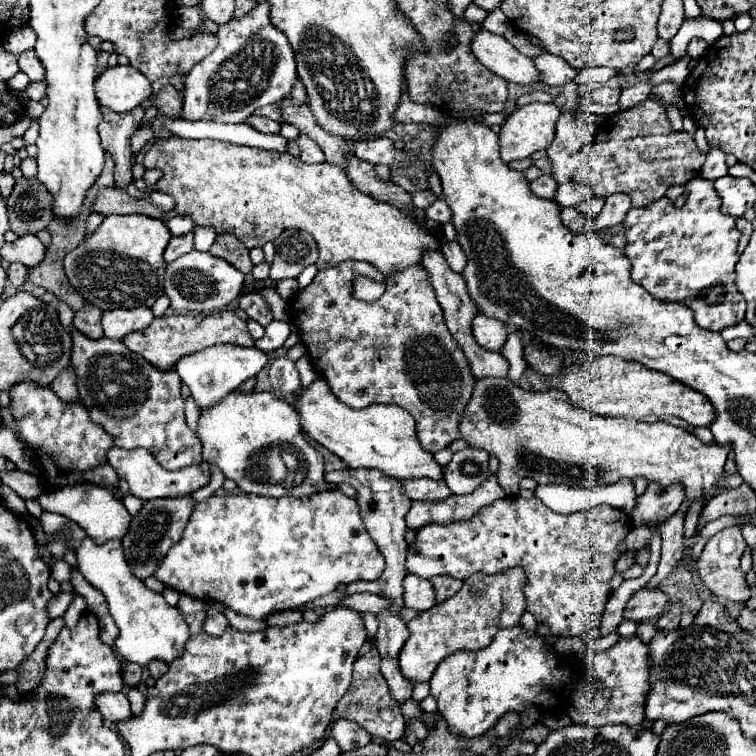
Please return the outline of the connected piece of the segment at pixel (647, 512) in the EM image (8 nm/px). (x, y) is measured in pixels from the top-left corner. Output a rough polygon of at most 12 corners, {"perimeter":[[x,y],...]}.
{"perimeter":[[648,485],[630,515],[632,525],[650,527],[678,511],[680,485]]}

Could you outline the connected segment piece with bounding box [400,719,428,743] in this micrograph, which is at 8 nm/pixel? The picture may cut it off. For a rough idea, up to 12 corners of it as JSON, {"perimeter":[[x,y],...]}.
{"perimeter":[[420,719],[406,721],[406,731],[402,743],[406,735],[416,735],[418,739],[426,737],[426,727]]}

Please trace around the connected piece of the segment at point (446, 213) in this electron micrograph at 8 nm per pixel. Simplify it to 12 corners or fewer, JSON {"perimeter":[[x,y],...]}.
{"perimeter":[[436,199],[426,217],[436,223],[448,223],[452,217],[444,199]]}

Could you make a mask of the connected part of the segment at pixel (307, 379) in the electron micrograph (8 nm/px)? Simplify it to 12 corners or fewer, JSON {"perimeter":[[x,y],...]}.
{"perimeter":[[304,355],[296,361],[302,385],[310,385],[318,373]]}

